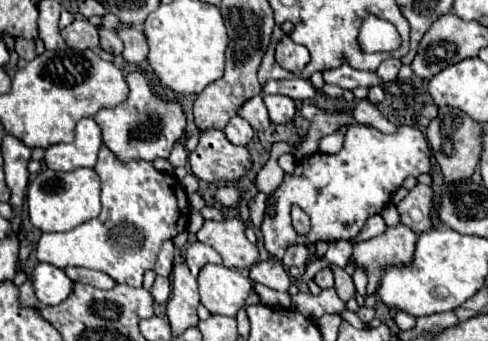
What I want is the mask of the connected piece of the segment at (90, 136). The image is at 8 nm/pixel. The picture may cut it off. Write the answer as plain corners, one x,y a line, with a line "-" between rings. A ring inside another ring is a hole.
83,118
75,126
75,140
71,144
55,144
45,150
45,164
51,170
71,172
77,168
93,168
101,148
101,128
93,118

